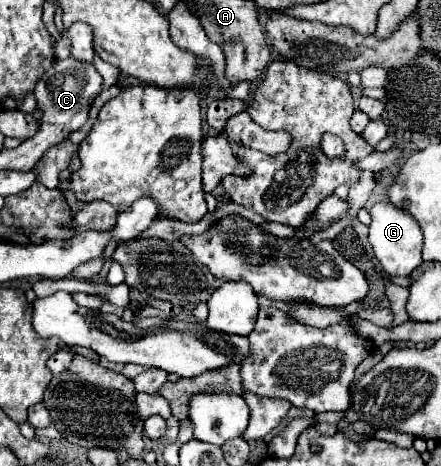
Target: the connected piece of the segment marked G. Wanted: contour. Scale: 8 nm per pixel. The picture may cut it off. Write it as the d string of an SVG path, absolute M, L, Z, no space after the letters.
M388 201L374 203L370 209L372 223L370 223L370 245L382 269L392 277L408 277L420 263L422 263L422 231L418 223L404 211L392 207Z

